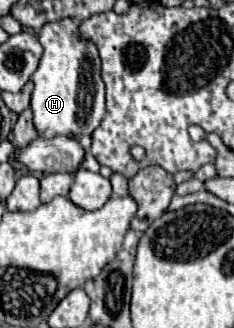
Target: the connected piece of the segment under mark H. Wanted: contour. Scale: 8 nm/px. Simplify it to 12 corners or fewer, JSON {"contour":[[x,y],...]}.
{"contour":[[75,19],[45,23],[33,73],[39,137],[91,135],[101,57]]}

